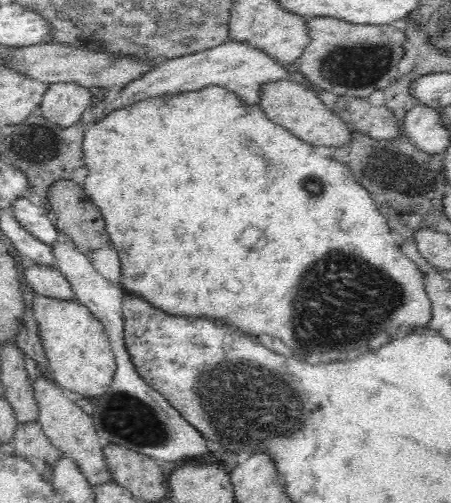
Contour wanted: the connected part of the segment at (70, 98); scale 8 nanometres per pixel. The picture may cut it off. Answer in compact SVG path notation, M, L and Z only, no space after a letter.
M55 82L47 85L39 107L42 115L51 122L71 126L90 102L89 88L73 82Z

